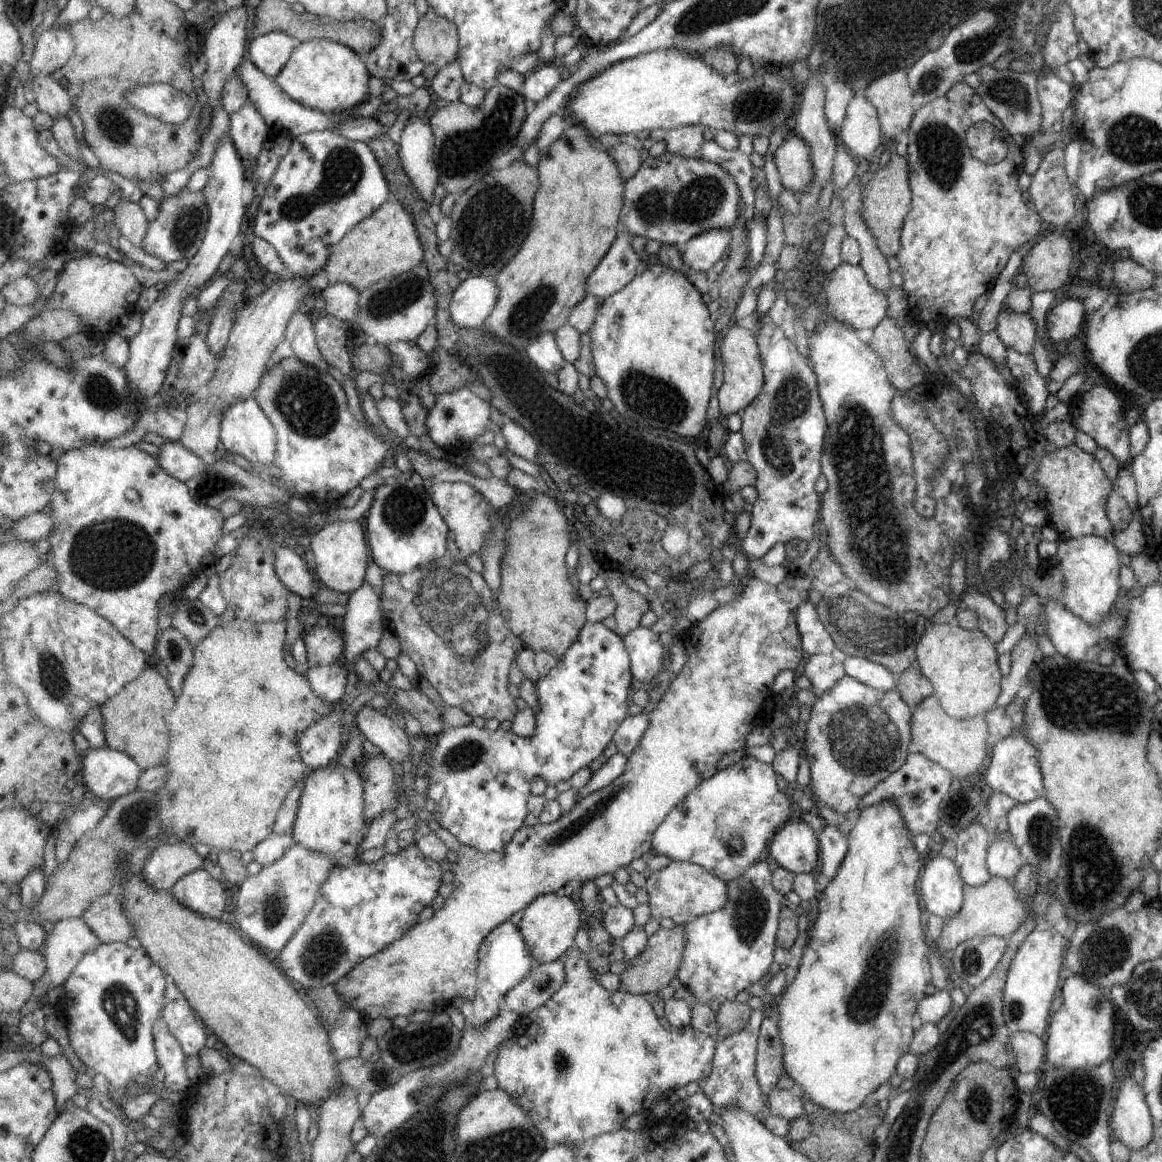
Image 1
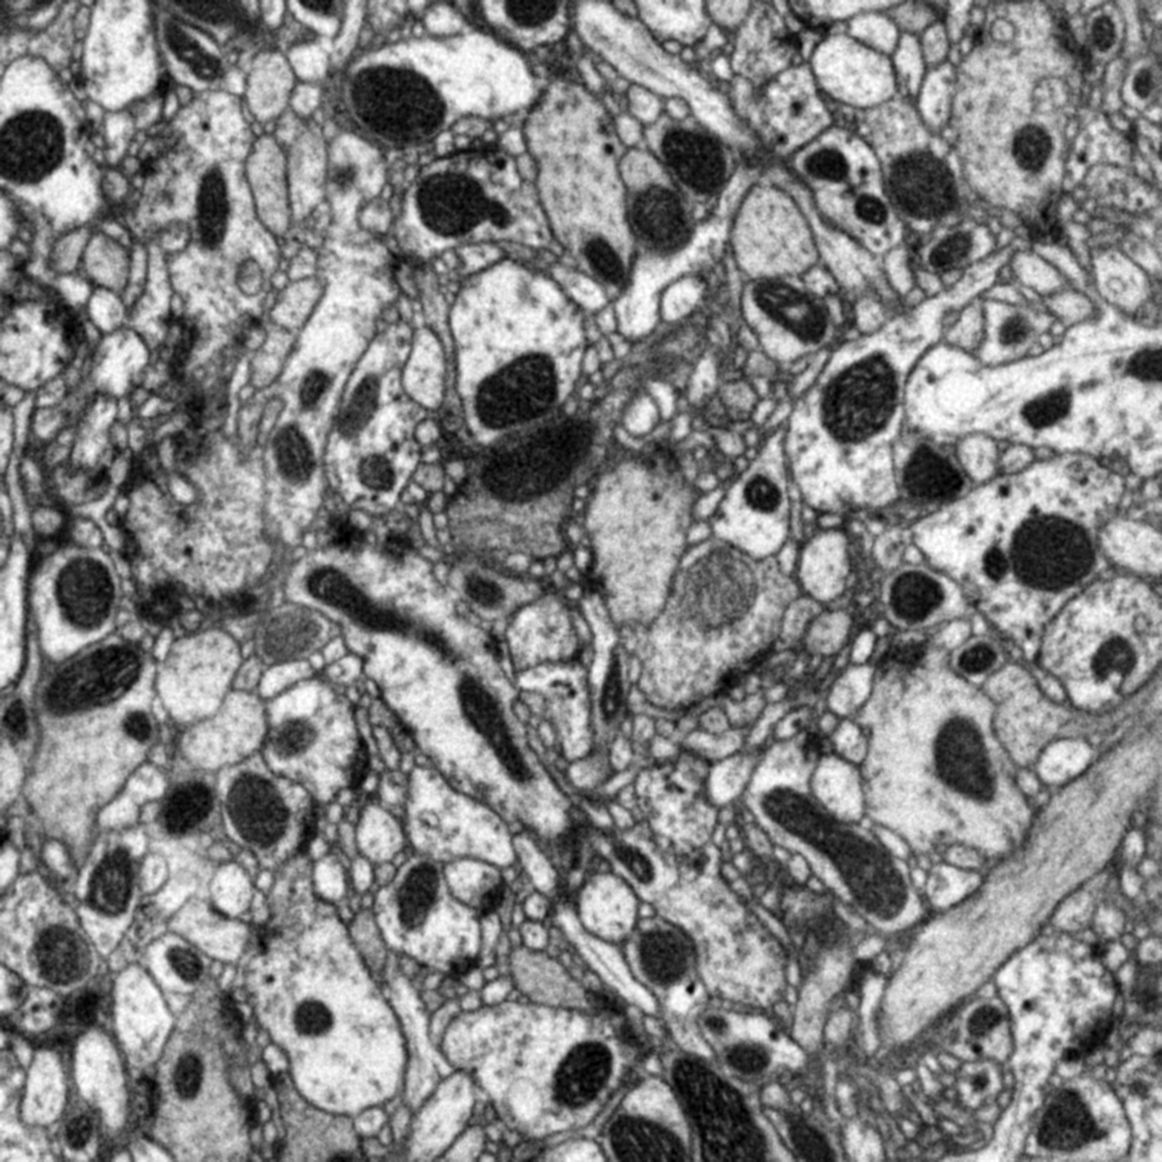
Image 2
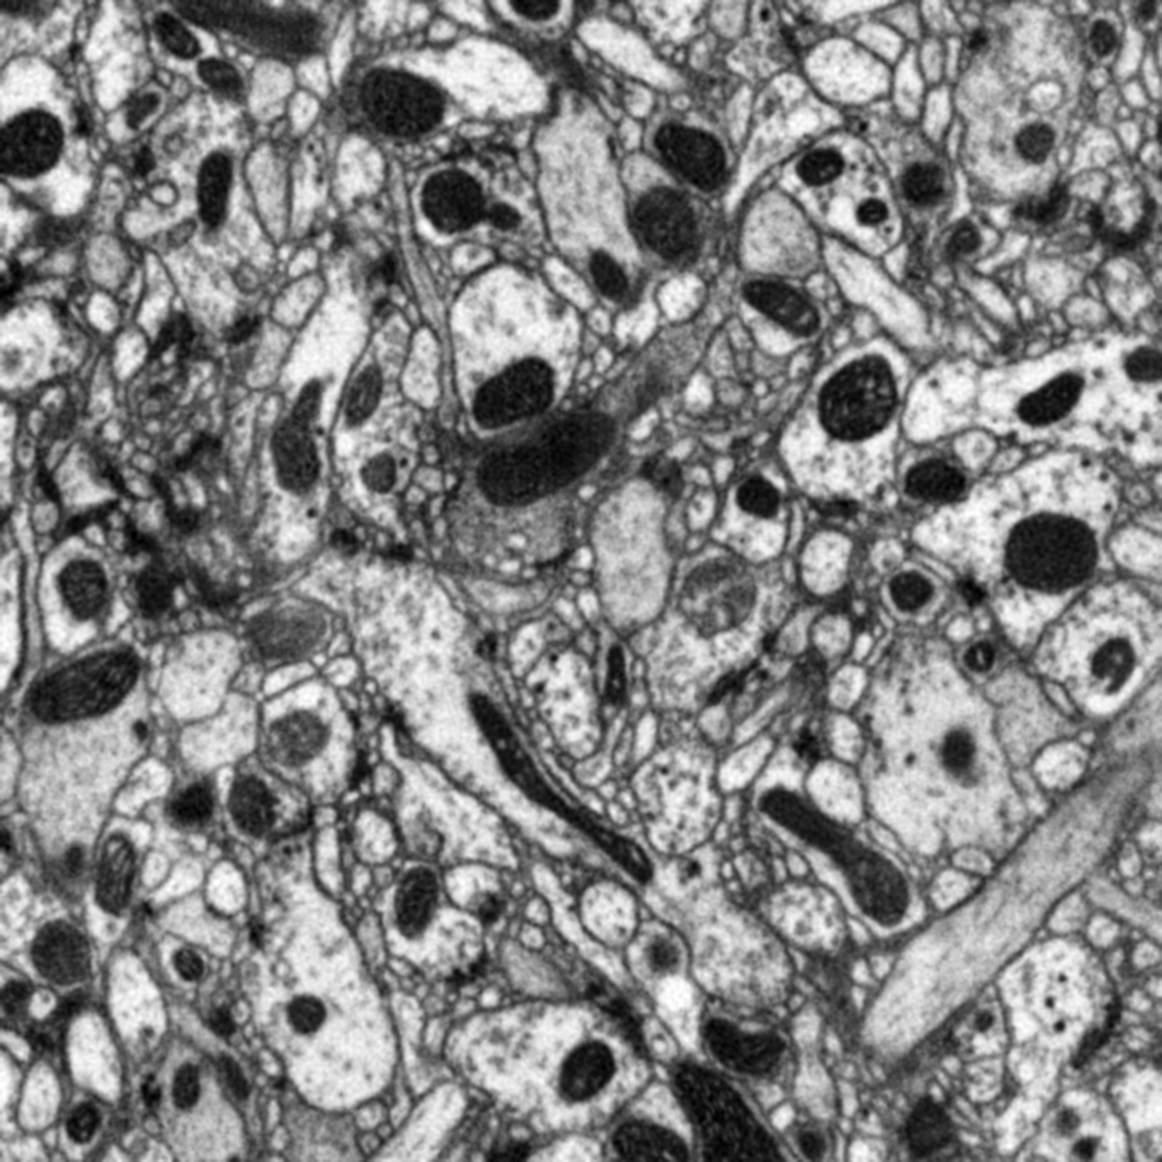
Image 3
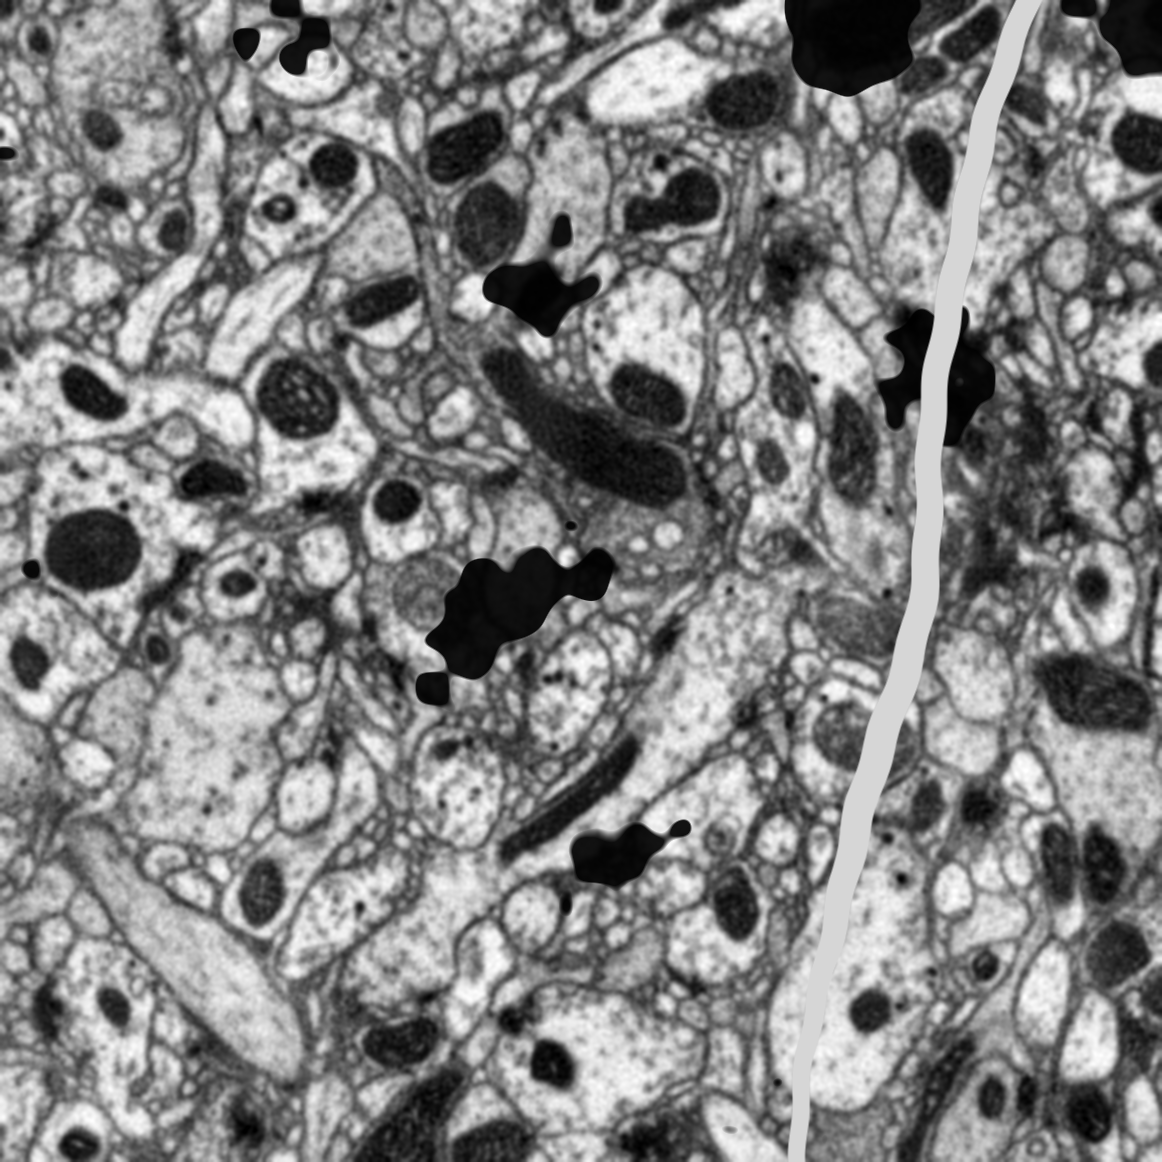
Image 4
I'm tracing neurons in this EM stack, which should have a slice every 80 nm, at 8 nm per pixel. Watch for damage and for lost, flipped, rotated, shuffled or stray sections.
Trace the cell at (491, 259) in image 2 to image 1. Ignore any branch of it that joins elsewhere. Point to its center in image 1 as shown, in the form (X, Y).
(704, 252)

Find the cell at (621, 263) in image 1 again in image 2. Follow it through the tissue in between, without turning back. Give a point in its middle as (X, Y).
(588, 296)

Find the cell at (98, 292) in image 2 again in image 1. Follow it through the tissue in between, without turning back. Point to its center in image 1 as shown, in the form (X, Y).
(1064, 323)

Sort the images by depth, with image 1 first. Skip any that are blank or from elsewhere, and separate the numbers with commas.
1, 4, 3, 2

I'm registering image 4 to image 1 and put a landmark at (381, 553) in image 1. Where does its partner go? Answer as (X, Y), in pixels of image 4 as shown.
(369, 551)

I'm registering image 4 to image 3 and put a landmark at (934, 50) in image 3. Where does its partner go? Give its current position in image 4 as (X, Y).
(211, 47)

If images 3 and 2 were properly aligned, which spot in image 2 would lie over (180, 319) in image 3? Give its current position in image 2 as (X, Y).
(180, 319)

